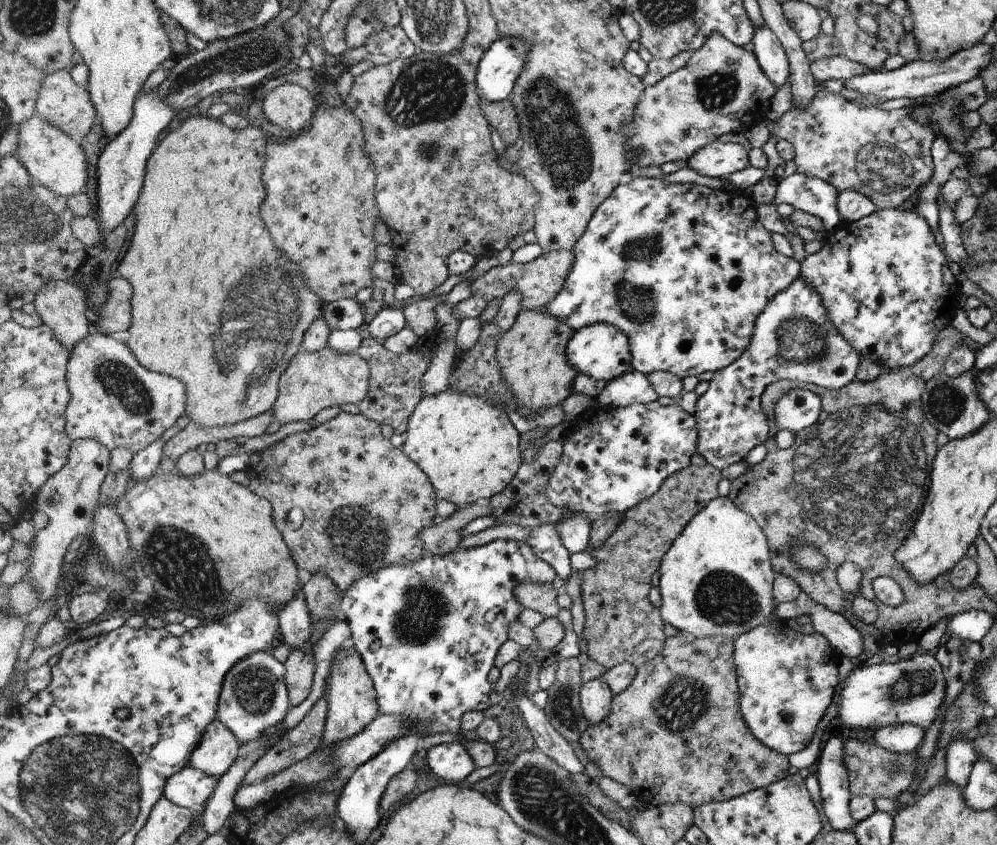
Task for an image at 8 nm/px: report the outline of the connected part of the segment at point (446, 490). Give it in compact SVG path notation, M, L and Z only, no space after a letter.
M450 386L440 394L423 396L418 406L414 408L414 413L410 414L407 430L403 436L405 440L400 449L429 476L430 483L437 491L438 499L452 502L459 509L488 501L496 494L502 493L502 490L517 477L522 462L518 450L520 434L512 426L506 412L502 412L502 408L497 408L483 397L460 394Z

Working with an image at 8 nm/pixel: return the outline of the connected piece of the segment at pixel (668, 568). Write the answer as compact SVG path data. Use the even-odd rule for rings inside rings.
M719 497L711 501L689 522L681 537L673 543L670 553L666 554L665 562L662 562L659 586L662 606L659 610L663 622L697 638L721 635L736 639L760 624L779 619L773 596L776 574L767 539L754 517L734 506L729 498Z

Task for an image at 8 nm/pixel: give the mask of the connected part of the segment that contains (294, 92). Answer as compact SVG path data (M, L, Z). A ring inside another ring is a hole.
M280 84L268 92L262 102L262 111L270 123L280 126L285 132L302 132L311 126L313 120L314 98L308 90L296 84Z

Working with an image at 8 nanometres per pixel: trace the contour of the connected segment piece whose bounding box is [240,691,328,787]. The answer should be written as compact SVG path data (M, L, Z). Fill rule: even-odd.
M325 691L324 694L322 694L322 698L312 706L312 710L308 712L306 718L304 718L298 726L291 730L287 730L279 739L277 739L273 743L273 746L266 750L266 754L264 754L264 756L262 756L262 758L246 772L246 776L244 776L240 787L252 785L264 779L268 779L295 763L305 760L314 753L321 744L327 713L328 693Z

